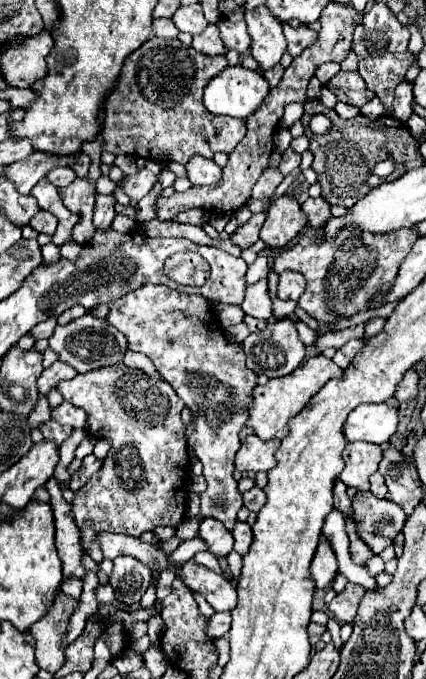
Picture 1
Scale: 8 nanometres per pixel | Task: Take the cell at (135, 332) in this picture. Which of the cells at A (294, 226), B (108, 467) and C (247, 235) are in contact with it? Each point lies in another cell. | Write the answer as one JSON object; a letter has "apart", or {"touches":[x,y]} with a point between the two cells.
{"A":"apart","B":{"touches":[175,391]},"C":"apart"}

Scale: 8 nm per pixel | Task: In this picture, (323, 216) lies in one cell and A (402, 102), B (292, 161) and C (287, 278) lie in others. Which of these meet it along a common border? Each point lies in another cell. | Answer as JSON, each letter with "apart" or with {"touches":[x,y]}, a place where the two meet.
{"A":"apart","B":"apart","C":"apart"}

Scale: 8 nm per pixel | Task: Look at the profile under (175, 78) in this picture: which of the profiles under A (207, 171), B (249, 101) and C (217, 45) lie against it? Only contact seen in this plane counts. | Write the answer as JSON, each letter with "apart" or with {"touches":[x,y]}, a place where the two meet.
{"A":{"touches":[198,155]},"B":{"touches":[203,102]},"C":{"touches":[206,53]}}

